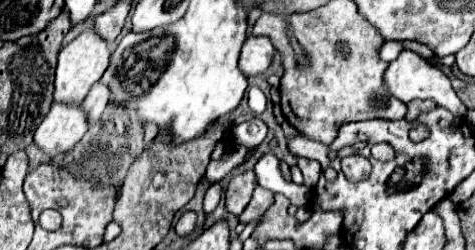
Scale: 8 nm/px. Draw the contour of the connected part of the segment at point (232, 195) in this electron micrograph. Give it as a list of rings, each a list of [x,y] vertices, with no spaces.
[[[253,170],[231,178],[231,182],[225,188],[225,198],[227,198],[227,210],[233,216],[239,216],[245,210],[255,186],[257,186],[257,176]]]

